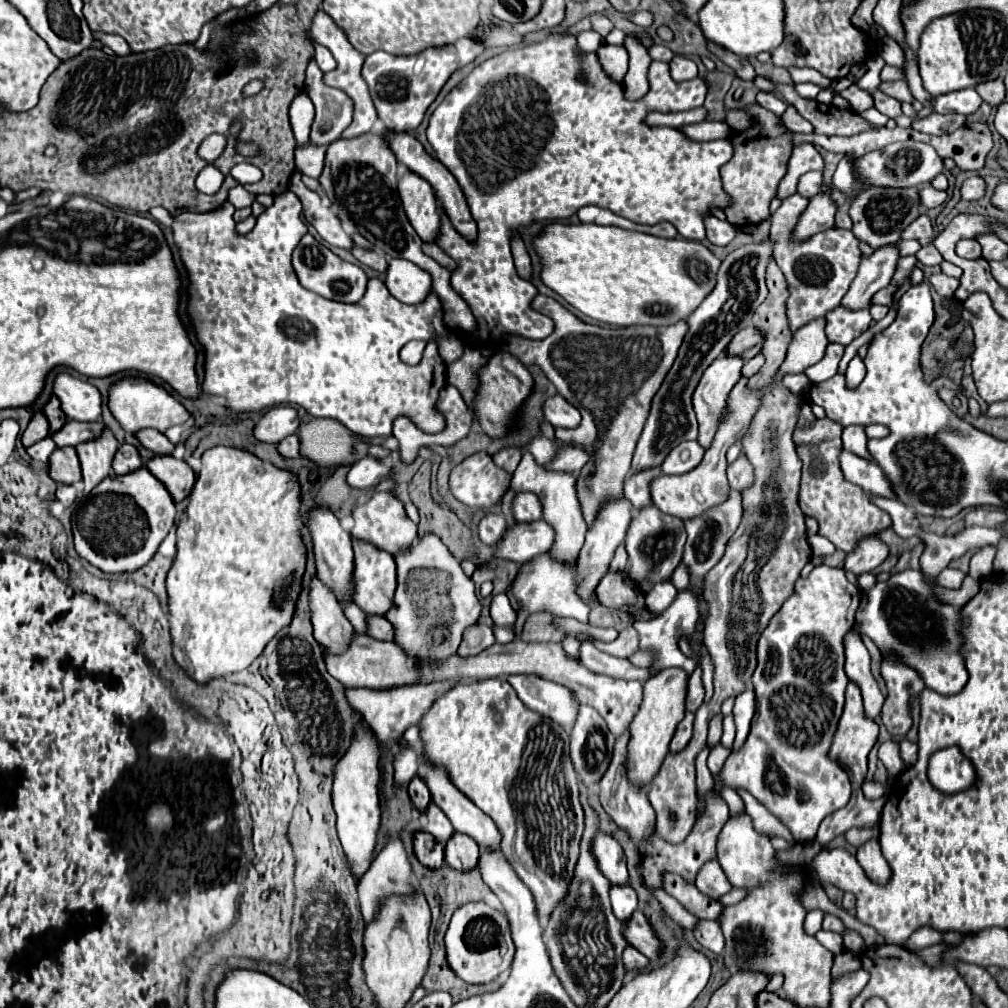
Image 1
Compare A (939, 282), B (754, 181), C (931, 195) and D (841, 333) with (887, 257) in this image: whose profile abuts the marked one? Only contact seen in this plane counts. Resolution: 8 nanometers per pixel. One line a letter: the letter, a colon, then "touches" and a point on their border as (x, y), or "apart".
A: apart
B: apart
C: apart
D: touches (854, 310)

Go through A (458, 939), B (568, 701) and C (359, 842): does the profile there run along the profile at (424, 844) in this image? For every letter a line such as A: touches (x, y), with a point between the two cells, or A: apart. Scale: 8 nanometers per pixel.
A: apart
B: apart
C: apart

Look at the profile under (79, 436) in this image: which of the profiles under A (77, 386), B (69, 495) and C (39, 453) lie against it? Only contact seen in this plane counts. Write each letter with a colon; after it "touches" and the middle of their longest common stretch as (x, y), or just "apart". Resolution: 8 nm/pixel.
A: touches (83, 421)
B: apart
C: touches (54, 440)

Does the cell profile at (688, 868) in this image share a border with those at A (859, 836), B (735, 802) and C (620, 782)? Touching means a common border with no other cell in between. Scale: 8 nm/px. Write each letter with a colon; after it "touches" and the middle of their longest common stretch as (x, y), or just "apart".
A: apart
B: touches (726, 803)
C: touches (645, 837)

